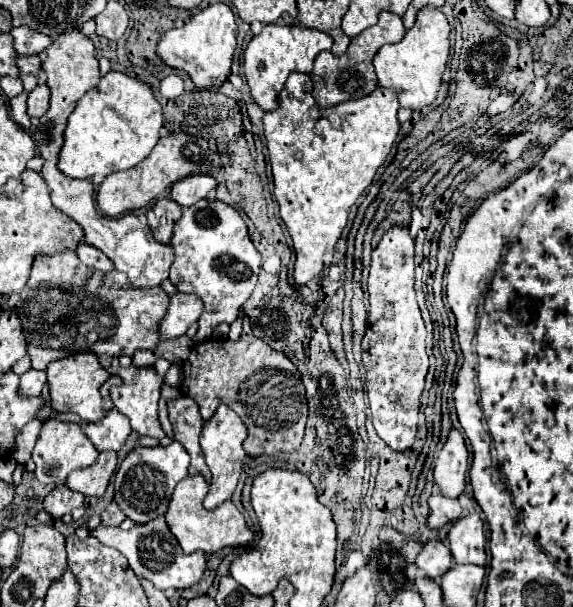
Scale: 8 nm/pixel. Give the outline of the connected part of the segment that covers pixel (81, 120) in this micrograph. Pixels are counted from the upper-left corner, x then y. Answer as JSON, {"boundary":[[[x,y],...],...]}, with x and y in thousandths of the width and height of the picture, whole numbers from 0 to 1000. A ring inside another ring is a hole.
{"boundary":[[[194,115],[173,132],[169,145],[155,148],[134,168],[134,178],[120,191],[120,201],[117,201],[117,211],[113,211],[113,234],[110,234],[110,244],[103,250],[99,277],[120,293],[162,293],[169,287],[190,290],[197,283],[232,277],[250,260],[257,260],[260,250],[267,247],[267,241],[274,237],[281,208],[284,208],[281,171],[267,161],[264,145],[246,132],[236,132],[222,122]]]}

